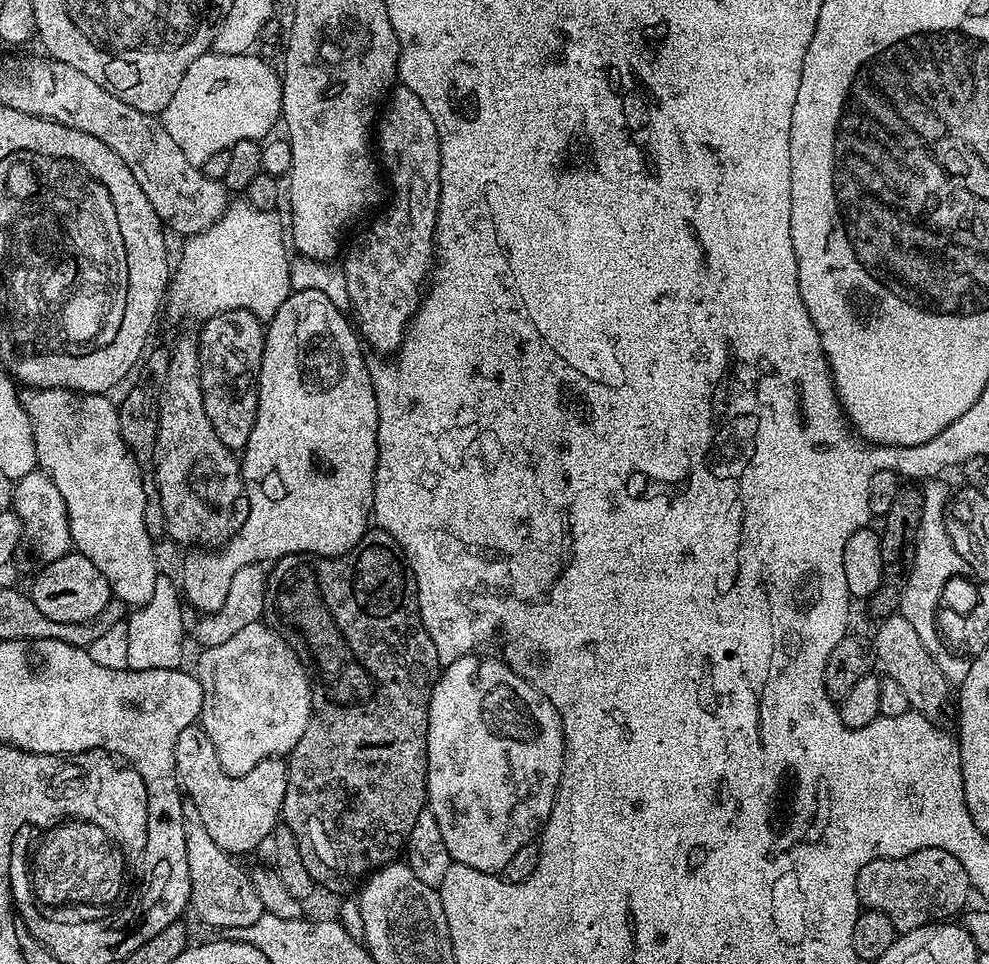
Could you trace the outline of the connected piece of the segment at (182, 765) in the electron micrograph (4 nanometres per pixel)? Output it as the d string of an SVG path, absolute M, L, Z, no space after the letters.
M199 726L182 730L176 736L174 772L187 799L198 810L202 826L210 838L218 842L222 851L240 858L243 852L252 852L264 839L273 835L288 785L288 765L283 759L273 758L258 762L254 770L241 776L227 776L218 762L214 742Z

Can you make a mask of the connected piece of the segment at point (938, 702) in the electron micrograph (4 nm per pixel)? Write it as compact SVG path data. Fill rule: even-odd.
M903 614L885 616L879 621L880 629L874 639L874 660L877 665L884 667L884 676L894 678L906 698L912 703L911 711L920 712L923 716L936 718L936 715L948 704L948 691L950 685L948 679L942 674L940 661L926 646L922 646L922 638L910 626L908 617Z

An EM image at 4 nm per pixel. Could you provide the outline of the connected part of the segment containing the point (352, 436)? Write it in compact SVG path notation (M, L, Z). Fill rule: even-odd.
M294 290L278 306L278 314L267 321L264 353L260 359L258 414L239 457L248 497L244 525L227 544L215 550L189 551L192 553L185 558L184 569L178 575L183 599L189 605L192 603L197 613L220 609L222 602L226 602L230 578L244 564L275 562L296 552L307 552L309 556L346 556L369 531L380 419L361 337L344 315L322 290Z

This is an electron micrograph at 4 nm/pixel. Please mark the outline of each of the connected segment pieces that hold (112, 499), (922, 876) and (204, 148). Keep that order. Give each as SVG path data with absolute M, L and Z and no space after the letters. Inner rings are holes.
M24 388L19 397L32 423L37 465L48 473L66 506L73 549L102 570L102 578L106 578L115 599L129 606L145 604L154 594L158 575L154 538L146 530L144 517L150 501L140 473L141 461L132 455L122 438L117 405L99 392L71 392L65 388Z
M941 848L914 850L905 856L889 856L866 862L866 866L858 870L856 889L861 905L865 909L886 914L886 918L894 922L897 933L959 917L965 911L968 894L973 891L970 879L962 870L962 862Z
M206 51L190 62L190 70L182 74L182 83L163 110L166 134L170 134L174 146L186 154L186 162L197 166L203 166L210 154L229 147L228 132L236 132L232 134L238 134L241 140L263 141L282 116L281 79L281 73L259 60L256 54L223 56Z

